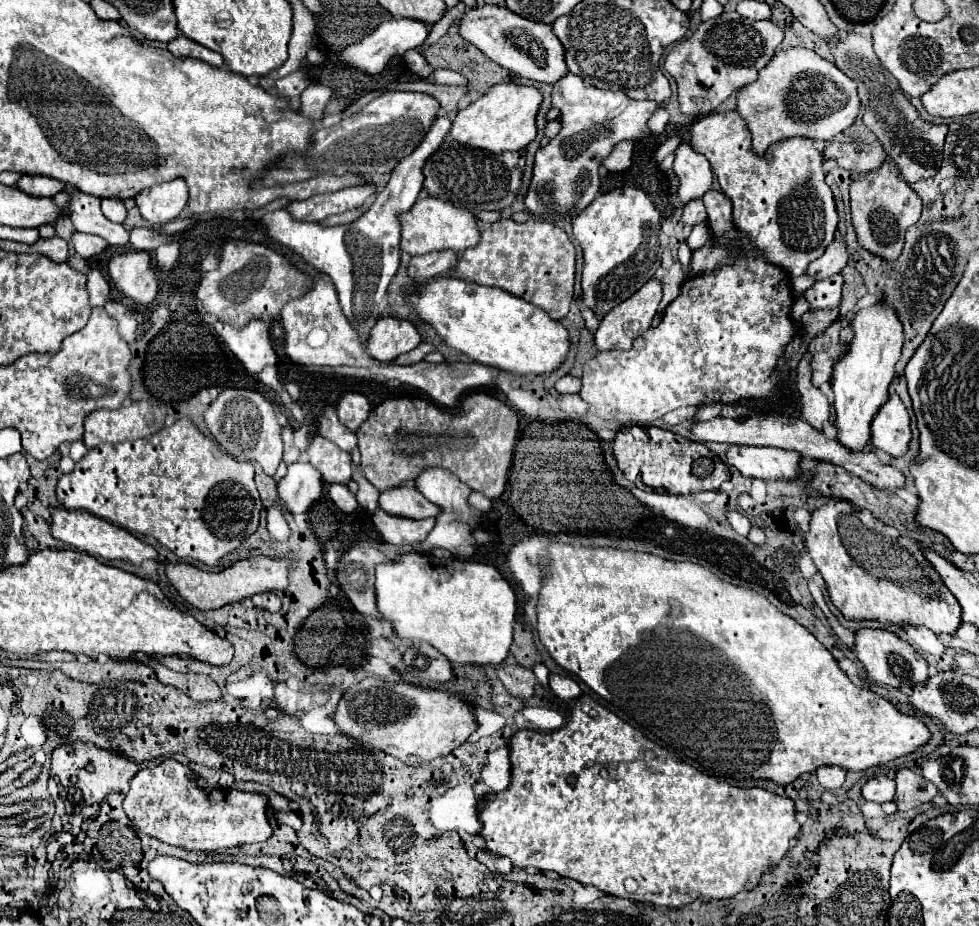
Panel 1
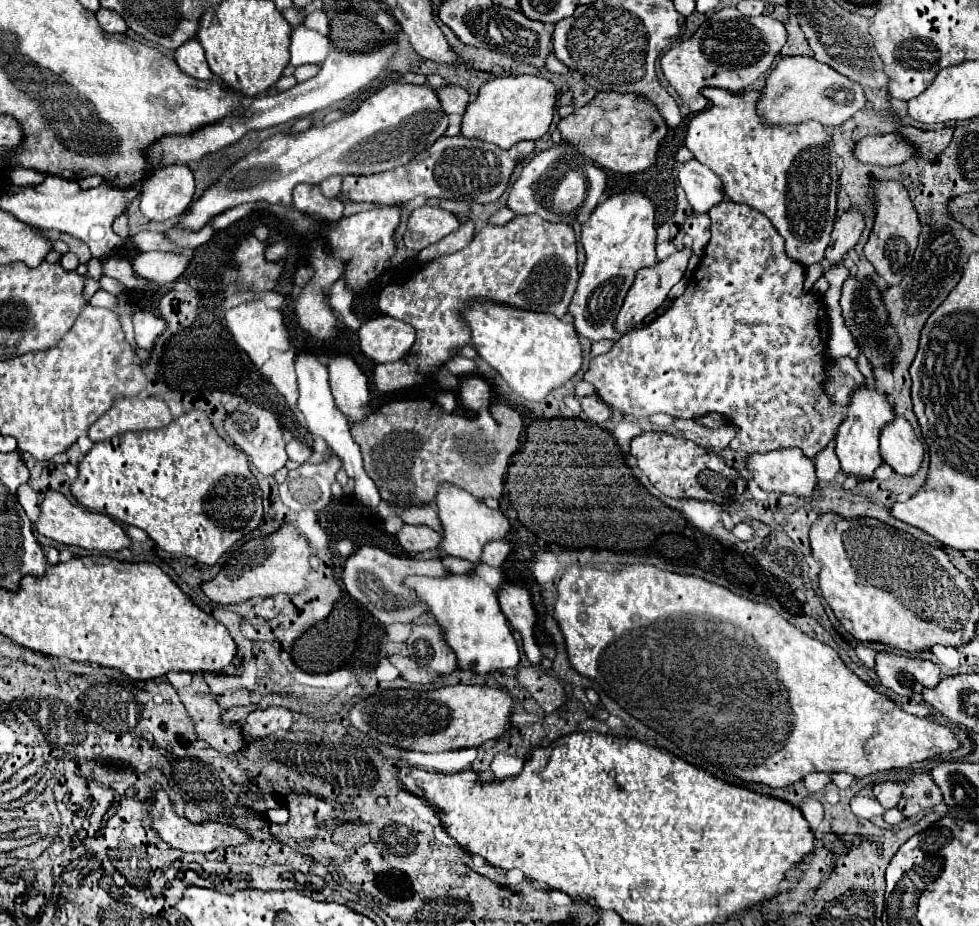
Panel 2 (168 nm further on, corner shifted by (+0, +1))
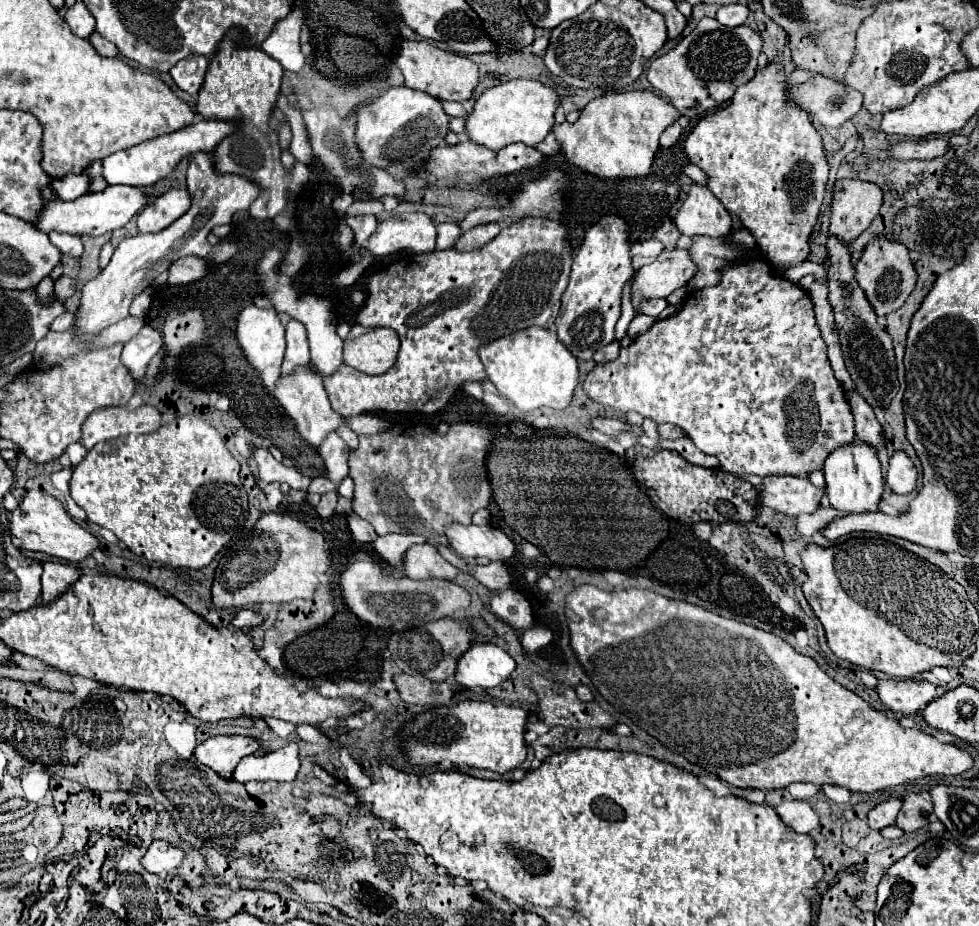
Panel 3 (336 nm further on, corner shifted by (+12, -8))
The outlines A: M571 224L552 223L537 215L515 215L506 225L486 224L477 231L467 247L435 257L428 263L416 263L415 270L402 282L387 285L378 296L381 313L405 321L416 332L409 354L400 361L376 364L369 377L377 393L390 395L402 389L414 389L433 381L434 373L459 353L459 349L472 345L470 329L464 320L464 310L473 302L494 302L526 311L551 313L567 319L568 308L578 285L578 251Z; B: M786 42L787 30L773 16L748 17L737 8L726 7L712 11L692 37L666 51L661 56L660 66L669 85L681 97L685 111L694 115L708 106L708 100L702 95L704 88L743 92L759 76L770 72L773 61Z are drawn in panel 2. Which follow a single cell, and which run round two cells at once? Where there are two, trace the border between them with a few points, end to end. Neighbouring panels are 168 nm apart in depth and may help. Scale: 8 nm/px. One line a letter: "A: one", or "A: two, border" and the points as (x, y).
A: one
B: one

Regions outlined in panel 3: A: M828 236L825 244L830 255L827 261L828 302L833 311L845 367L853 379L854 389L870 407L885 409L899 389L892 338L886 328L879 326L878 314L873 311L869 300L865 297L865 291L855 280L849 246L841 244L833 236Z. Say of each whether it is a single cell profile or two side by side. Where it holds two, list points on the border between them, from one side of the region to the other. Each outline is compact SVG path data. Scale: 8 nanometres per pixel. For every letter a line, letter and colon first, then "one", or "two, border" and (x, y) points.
A: one

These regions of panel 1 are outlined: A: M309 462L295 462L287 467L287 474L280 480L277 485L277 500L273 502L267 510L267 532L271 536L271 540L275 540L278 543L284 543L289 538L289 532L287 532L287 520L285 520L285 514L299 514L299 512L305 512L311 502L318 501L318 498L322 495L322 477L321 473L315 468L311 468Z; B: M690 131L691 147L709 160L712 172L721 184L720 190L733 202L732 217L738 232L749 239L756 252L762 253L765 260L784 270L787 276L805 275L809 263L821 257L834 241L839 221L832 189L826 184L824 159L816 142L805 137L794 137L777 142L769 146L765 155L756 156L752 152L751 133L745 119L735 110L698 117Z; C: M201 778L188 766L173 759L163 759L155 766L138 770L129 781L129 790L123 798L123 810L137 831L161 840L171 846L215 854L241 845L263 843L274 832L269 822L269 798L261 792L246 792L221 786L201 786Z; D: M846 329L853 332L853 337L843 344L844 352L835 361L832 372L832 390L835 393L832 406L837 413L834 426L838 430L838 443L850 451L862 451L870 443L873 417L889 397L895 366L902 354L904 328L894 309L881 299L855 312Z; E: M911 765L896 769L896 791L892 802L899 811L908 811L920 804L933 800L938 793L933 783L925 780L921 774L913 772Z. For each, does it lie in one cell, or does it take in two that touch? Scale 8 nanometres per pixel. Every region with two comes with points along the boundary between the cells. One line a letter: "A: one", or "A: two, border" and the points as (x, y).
A: one
B: one
C: one
D: one
E: one

